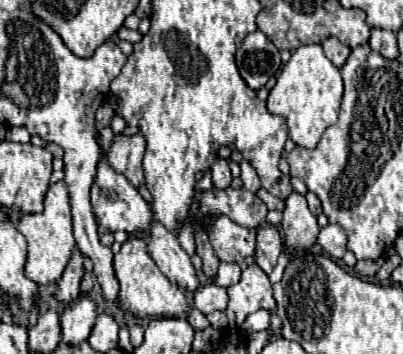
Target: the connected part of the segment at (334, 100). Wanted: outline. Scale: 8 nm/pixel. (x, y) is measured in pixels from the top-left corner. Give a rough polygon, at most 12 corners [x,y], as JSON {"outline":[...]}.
{"outline":[[320,44],[292,52],[268,96],[308,150],[338,122],[340,70]]}

